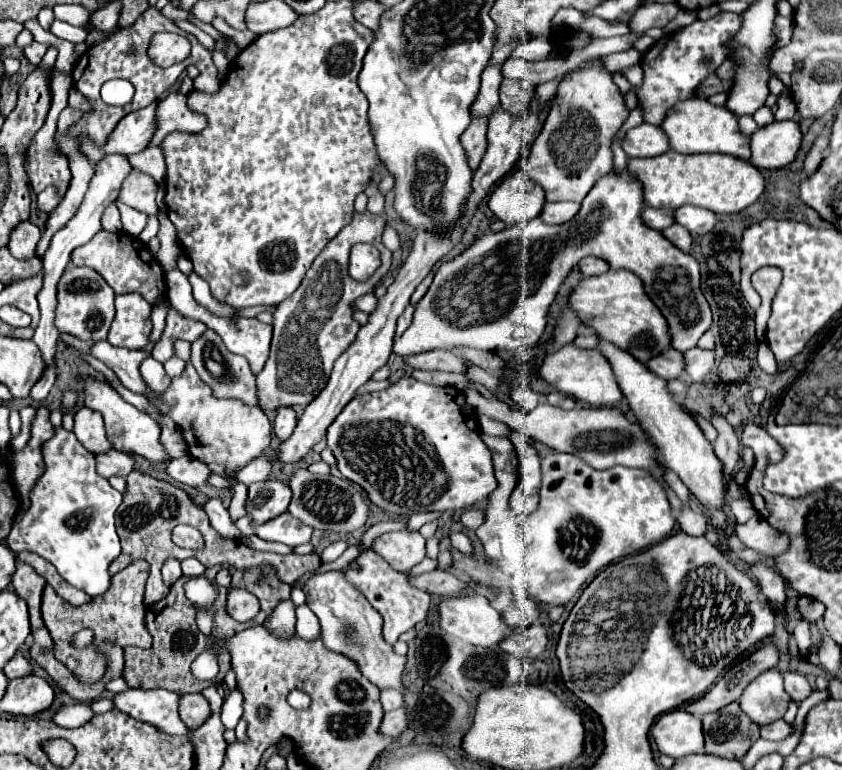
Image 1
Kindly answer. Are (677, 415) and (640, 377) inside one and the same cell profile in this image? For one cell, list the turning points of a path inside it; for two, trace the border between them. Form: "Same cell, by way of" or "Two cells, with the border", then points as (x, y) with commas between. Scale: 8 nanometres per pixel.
Same cell, by way of (658, 402)

